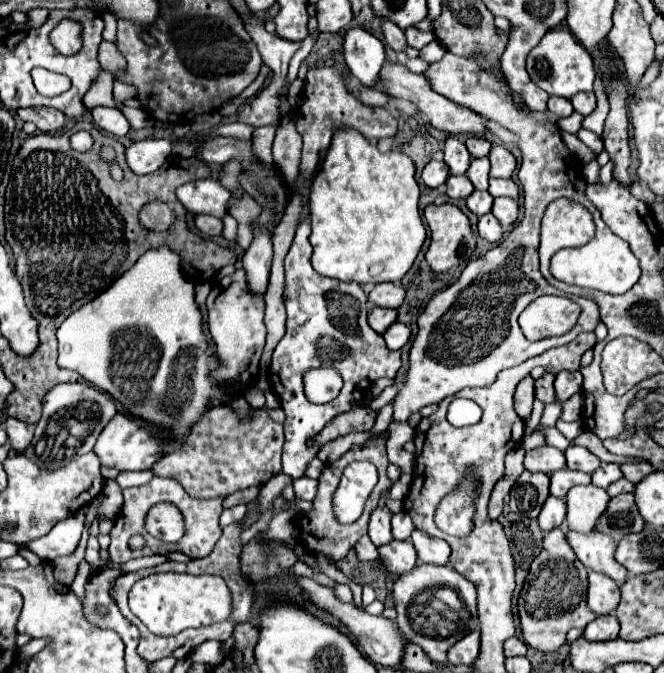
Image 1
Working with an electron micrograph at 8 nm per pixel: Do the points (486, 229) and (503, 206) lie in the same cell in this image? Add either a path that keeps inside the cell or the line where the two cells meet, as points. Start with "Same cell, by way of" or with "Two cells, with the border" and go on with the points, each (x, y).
Two cells, with the border (492, 212), (496, 216), (496, 219), (498, 219), (498, 221), (502, 224), (503, 230), (507, 232)

